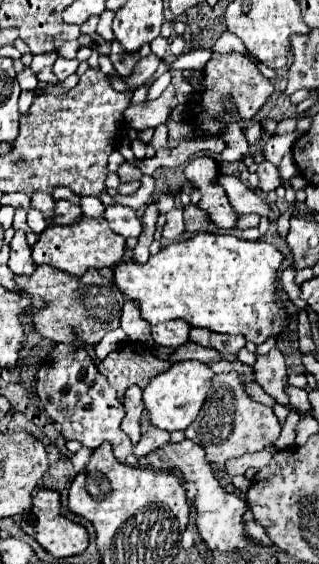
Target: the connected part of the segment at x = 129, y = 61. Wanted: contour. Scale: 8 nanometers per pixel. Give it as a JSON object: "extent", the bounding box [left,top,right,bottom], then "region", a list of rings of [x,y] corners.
{"extent":[109,42,141,78],"region":[[[111,42],[111,56],[109,56],[109,58],[111,58],[117,74],[119,74],[121,78],[125,78],[125,76],[129,76],[129,74],[133,72],[133,66],[137,64],[137,60],[139,60],[141,56],[139,56],[139,54],[129,54],[129,52],[125,52],[117,42]]]}

